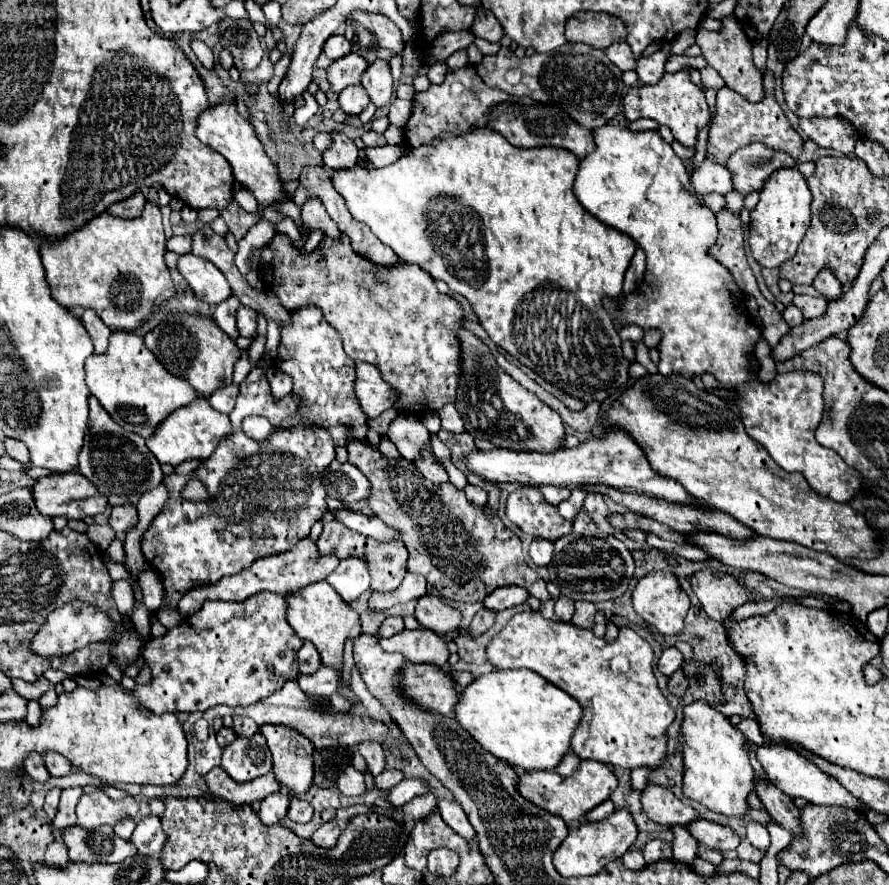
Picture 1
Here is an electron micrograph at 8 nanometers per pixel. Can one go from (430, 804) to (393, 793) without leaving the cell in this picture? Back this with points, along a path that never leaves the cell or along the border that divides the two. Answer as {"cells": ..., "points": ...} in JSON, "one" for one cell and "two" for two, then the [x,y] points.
{"cells":"two","points":[[402,807],[404,806],[404,804],[410,802],[412,798],[415,798],[419,795],[425,795],[425,793],[429,793]]}

